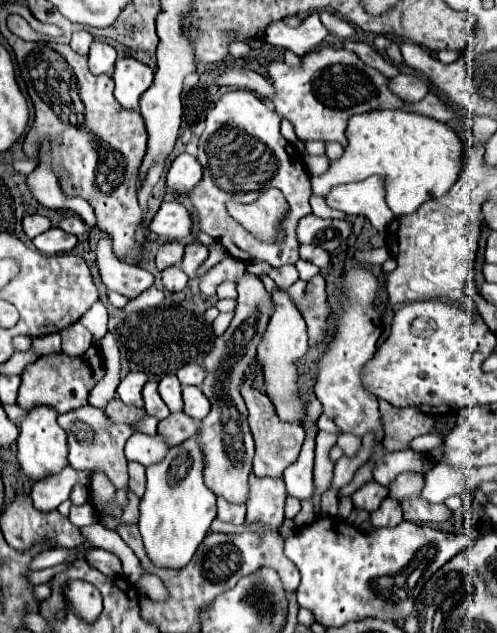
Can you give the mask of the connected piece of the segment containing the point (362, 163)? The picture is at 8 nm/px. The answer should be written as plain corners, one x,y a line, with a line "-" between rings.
384,109
384,111
354,115
348,121
346,137
348,137
348,147
344,149
344,155
336,163
332,163
324,175
312,177
314,195
324,197
332,185
362,181
370,175
378,175
382,181
386,181
388,207
392,209
392,213
396,217
402,217
402,215
414,213
424,201
446,195
450,191
450,187
456,183
460,167
462,167
462,141
458,139
458,135
446,123
440,123
436,119
428,119
428,117
412,113
412,111

